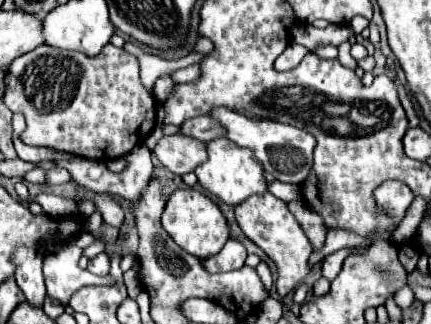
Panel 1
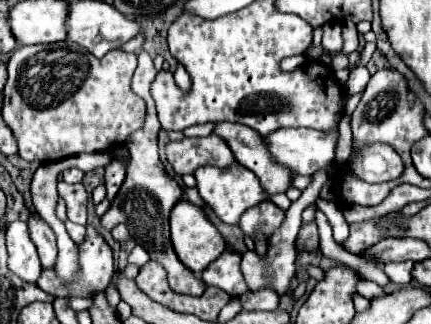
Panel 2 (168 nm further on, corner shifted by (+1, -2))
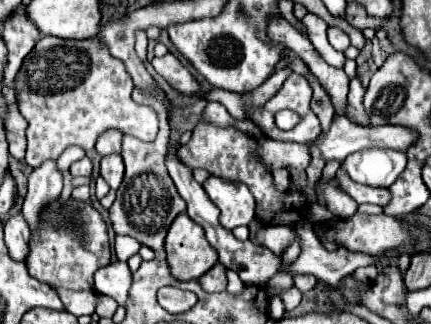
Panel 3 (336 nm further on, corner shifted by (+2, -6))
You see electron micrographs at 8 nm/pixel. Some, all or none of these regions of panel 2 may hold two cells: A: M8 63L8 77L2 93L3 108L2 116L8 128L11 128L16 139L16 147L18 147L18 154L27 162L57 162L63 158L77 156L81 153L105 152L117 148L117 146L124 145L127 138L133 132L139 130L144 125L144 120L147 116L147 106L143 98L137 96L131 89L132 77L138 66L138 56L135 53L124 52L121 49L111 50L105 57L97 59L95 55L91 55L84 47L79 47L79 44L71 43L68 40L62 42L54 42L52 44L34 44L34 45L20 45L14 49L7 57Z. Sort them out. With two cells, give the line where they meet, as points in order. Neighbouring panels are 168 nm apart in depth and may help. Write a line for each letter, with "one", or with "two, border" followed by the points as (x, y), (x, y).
A: one

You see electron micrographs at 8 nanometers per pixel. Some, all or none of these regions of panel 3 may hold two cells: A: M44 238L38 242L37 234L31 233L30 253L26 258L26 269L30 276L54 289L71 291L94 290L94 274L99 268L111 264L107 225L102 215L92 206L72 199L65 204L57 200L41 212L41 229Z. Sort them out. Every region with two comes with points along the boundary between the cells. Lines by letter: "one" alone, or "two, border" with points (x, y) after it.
A: one

